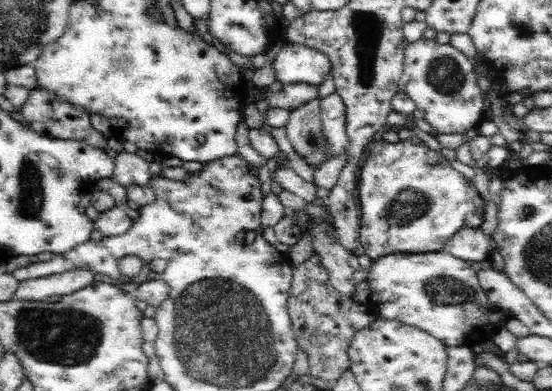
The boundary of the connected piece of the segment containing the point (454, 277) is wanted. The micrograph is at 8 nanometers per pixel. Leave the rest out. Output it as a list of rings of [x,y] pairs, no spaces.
[[[445,251],[391,254],[373,264],[367,281],[371,288],[368,305],[377,317],[415,326],[446,347],[477,349],[479,344],[492,339],[502,320],[513,317],[508,309],[490,301],[469,262]]]

